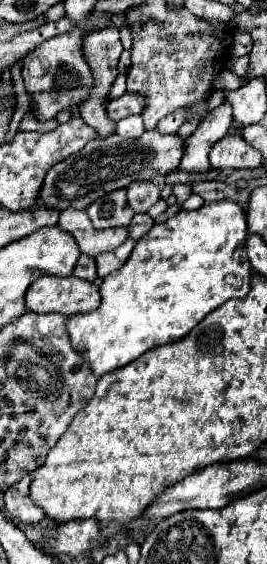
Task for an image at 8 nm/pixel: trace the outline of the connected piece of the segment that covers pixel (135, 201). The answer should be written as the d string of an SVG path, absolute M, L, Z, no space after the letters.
M135 181L127 187L127 201L135 213L147 213L159 201L159 187L153 181Z

